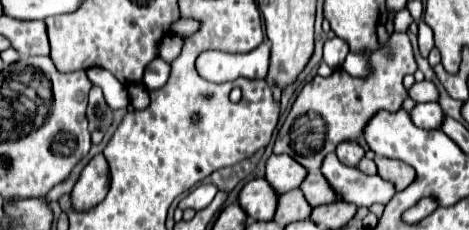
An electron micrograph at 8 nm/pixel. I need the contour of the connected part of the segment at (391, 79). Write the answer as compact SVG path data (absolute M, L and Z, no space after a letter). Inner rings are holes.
M394 33L390 37L388 49L376 51L372 55L372 73L368 77L350 77L342 69L336 69L330 77L316 75L296 97L284 125L278 131L274 153L286 153L308 171L318 171L324 155L332 153L342 141L358 139L364 125L376 111L398 111L402 107L402 103L408 99L408 91L404 89L402 79L416 69L418 65L408 35Z

